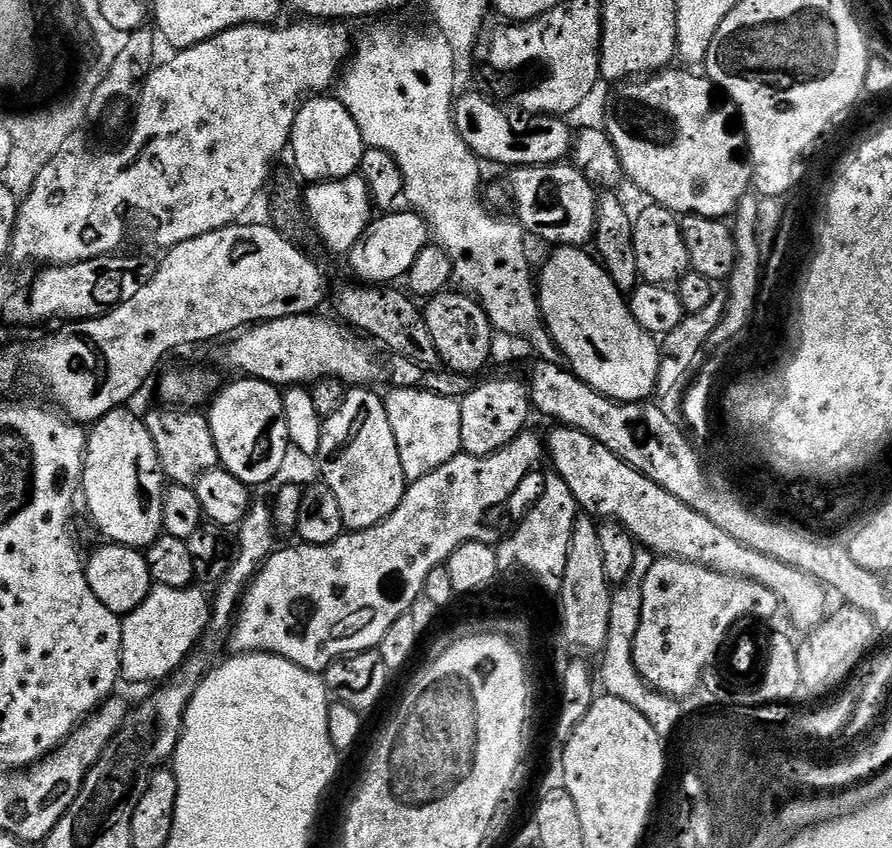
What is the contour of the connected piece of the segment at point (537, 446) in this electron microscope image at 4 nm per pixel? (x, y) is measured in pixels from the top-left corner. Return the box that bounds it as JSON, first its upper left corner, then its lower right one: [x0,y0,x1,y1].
[226,430,545,674]

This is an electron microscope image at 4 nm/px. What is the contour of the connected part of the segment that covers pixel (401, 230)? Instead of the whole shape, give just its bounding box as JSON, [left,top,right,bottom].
[346,210,430,286]

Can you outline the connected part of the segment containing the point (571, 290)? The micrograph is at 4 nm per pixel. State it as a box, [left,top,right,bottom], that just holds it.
[538,246,661,404]

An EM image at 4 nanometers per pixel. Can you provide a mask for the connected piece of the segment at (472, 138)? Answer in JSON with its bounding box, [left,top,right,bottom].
[453,90,574,168]

